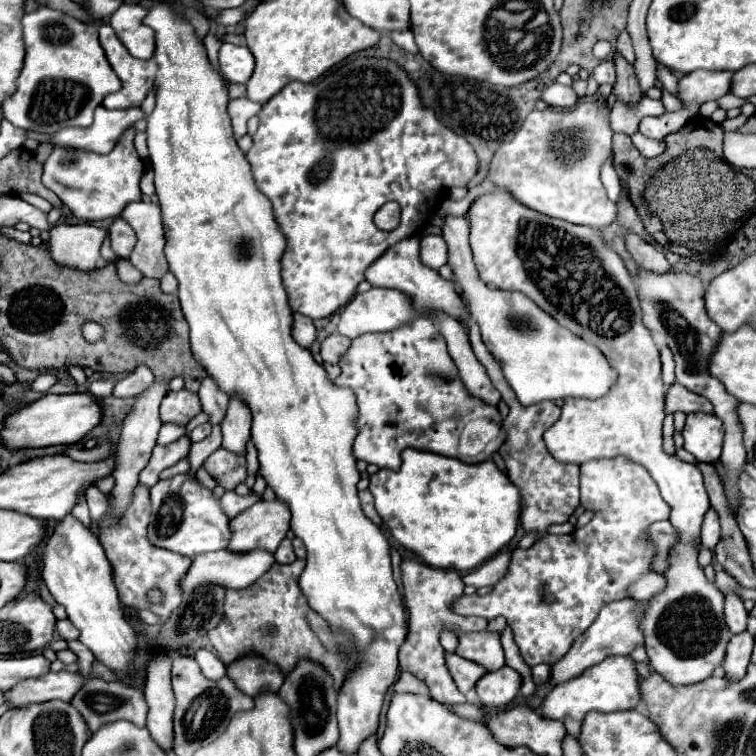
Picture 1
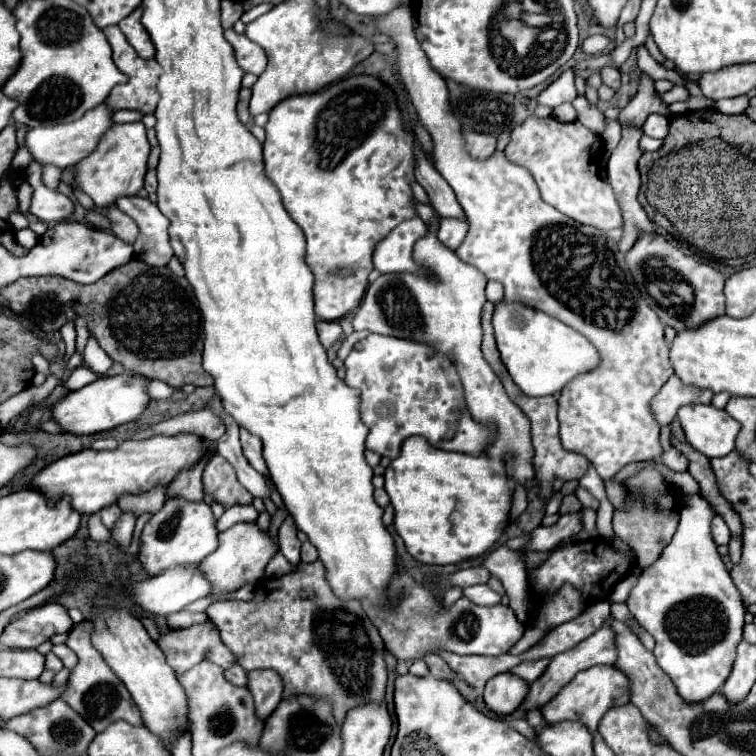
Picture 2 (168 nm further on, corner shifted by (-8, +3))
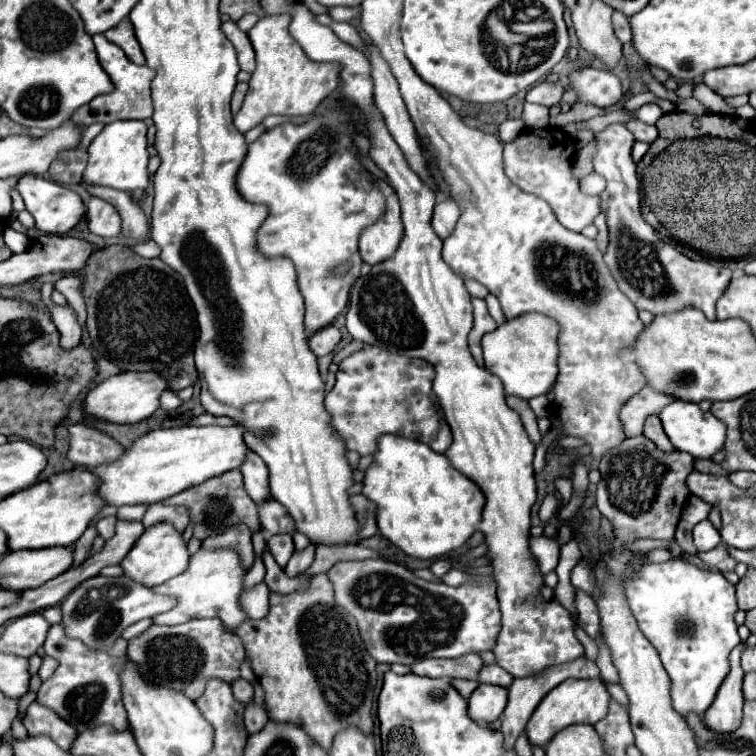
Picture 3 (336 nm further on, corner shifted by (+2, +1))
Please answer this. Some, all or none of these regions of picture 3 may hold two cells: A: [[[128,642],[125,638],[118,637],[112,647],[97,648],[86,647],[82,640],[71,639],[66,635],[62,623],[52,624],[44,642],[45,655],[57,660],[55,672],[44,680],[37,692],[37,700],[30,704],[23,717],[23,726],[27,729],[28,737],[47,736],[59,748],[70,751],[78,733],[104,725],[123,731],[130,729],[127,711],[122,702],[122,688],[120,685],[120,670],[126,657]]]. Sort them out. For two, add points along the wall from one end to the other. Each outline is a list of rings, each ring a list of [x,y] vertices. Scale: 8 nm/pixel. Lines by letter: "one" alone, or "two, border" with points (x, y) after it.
A: two, border (36, 701), (52, 709), (78, 732)

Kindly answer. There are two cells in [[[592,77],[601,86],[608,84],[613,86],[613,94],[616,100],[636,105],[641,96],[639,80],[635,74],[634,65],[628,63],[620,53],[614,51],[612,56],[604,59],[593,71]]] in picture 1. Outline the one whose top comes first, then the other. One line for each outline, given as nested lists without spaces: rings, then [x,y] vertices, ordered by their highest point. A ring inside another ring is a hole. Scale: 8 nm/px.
[[[616,51],[613,52],[612,58],[616,68],[616,82],[612,87],[612,93],[616,100],[636,105],[638,101],[640,101],[641,96],[645,94],[641,92],[641,86],[635,74],[634,65],[628,63],[625,58]]]
[[[612,56],[604,59],[593,71],[592,77],[601,86],[608,84],[614,86],[616,82],[616,68]]]

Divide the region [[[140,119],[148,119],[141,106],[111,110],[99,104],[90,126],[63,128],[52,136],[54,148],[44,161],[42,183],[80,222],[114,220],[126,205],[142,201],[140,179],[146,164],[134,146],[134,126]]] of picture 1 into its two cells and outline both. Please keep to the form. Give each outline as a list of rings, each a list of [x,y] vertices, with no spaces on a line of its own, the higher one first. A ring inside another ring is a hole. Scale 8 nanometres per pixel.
[[[99,104],[94,112],[94,121],[88,127],[63,128],[52,136],[51,146],[86,149],[91,152],[109,153],[129,129],[140,119],[148,119],[141,106],[123,110],[107,109]]]
[[[135,128],[129,129],[113,150],[106,154],[86,149],[54,147],[43,164],[43,186],[55,193],[80,222],[120,217],[126,205],[142,201],[140,179],[146,164],[135,150],[135,135]]]

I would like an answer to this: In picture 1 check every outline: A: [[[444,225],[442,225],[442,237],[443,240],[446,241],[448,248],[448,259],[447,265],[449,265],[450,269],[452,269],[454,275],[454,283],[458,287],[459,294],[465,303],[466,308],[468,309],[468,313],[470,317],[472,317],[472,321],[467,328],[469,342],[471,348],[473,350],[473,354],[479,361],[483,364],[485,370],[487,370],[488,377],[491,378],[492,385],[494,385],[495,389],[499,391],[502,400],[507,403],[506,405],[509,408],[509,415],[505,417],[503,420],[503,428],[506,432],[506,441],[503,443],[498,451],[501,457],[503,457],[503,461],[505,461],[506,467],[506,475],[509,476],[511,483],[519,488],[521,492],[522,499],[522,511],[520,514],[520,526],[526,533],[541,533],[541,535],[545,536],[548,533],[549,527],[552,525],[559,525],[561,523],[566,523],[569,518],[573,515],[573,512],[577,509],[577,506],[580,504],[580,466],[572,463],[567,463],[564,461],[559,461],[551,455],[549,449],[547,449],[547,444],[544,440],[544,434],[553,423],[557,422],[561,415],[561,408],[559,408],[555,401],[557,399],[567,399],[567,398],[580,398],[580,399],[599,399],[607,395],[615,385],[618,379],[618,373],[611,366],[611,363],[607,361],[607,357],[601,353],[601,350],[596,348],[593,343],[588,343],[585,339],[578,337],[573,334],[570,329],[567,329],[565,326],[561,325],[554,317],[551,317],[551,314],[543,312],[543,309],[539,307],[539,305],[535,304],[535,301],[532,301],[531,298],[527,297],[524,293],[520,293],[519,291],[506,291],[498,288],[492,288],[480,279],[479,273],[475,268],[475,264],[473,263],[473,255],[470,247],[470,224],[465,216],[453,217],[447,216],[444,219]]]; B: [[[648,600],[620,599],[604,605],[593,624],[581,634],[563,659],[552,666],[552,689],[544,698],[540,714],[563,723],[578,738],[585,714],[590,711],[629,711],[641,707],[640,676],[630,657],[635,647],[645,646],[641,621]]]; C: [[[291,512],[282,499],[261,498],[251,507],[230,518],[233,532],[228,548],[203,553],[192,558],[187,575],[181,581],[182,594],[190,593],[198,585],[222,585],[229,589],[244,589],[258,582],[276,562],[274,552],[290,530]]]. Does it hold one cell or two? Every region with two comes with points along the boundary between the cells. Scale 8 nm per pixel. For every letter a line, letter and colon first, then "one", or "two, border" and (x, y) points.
A: two, border (473, 319), (483, 344), (500, 366), (515, 397), (523, 404), (548, 399), (554, 402)
B: two, border (629, 655), (611, 654), (605, 656), (599, 662), (588, 666), (576, 676), (552, 685)
C: two, border (227, 548), (235, 551), (264, 548), (273, 553)

